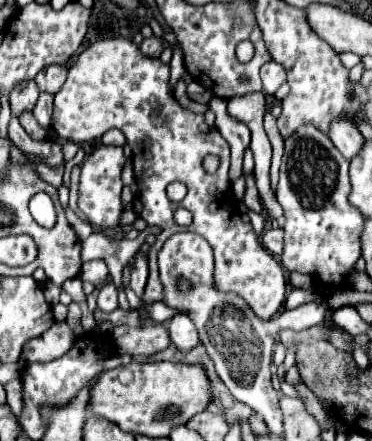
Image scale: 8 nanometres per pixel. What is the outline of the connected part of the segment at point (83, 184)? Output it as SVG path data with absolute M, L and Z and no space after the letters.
M100 145L96 147L82 163L82 175L80 175L80 197L78 197L78 209L88 217L92 231L102 233L104 229L114 229L120 225L122 217L122 169L124 169L126 157L122 147L116 145Z

